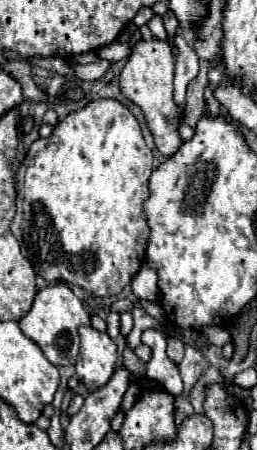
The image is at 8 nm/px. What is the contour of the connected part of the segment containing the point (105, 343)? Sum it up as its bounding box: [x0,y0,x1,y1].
[75,326,117,390]

